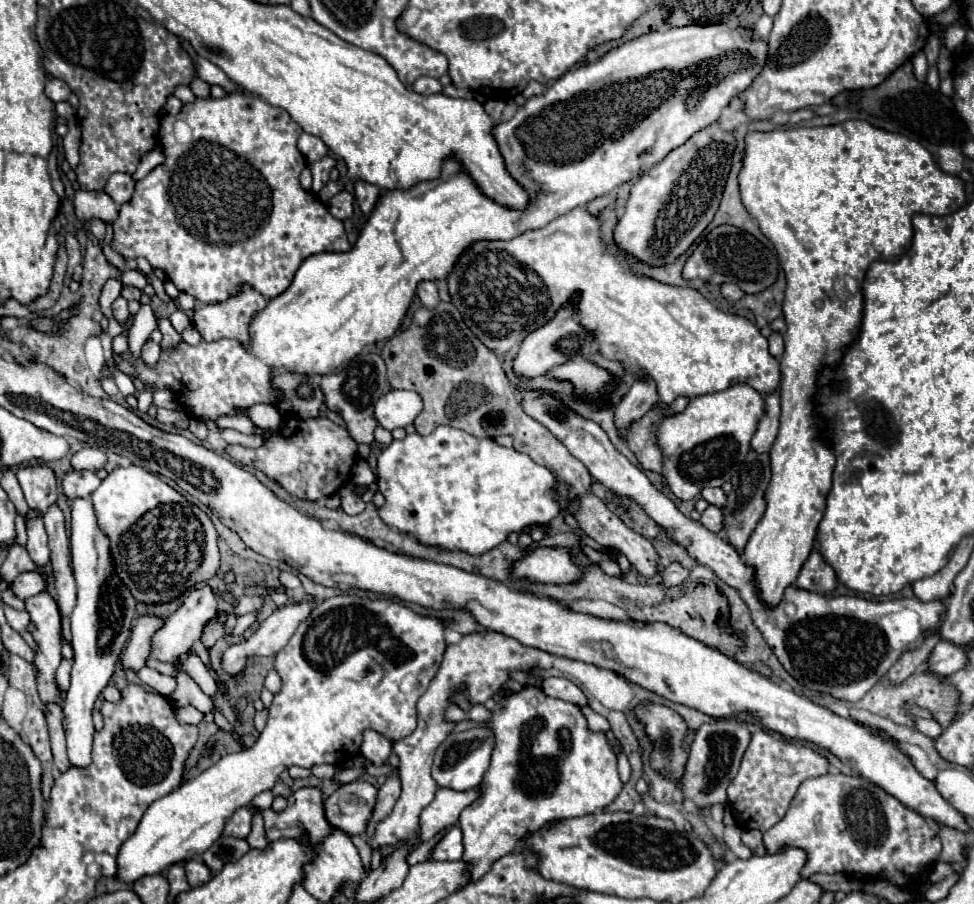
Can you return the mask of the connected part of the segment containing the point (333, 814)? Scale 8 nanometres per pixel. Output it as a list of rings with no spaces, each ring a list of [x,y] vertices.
[[[362,780],[340,786],[324,800],[324,816],[332,828],[348,836],[364,836],[376,806],[378,790]]]

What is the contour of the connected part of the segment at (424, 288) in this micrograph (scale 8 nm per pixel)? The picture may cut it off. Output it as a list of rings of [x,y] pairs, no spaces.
[[[422,280],[418,282],[418,288],[416,288],[416,294],[420,298],[420,302],[426,306],[426,308],[434,308],[440,298],[438,298],[438,290],[436,290],[436,284],[432,280]]]

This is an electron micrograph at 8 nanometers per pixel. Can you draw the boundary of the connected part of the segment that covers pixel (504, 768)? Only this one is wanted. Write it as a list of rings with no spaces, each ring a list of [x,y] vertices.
[[[524,686],[520,692],[494,704],[486,726],[494,732],[492,760],[480,784],[478,800],[464,808],[458,820],[464,844],[462,862],[468,866],[468,882],[480,880],[496,860],[514,852],[512,844],[516,844],[516,836],[520,836],[520,832],[534,832],[548,822],[592,814],[612,804],[622,790],[616,770],[616,756],[608,746],[606,736],[602,732],[588,730],[586,718],[576,704],[550,698],[540,688]]]

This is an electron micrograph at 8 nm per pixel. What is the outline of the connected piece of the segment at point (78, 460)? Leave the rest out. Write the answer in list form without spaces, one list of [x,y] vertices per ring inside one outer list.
[[[84,446],[80,452],[76,452],[70,460],[70,466],[72,470],[80,472],[80,470],[100,470],[106,466],[106,452],[100,450],[98,446]]]

